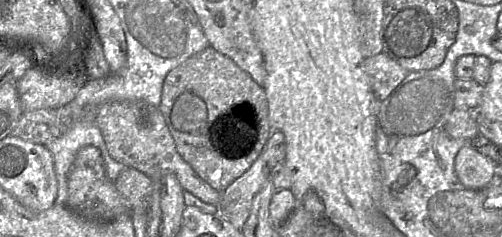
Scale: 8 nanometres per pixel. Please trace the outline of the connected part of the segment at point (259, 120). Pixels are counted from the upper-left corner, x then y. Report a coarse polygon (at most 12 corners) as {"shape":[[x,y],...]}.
{"shape":[[208,46],[165,77],[177,152],[223,191],[274,132],[264,89]]}

